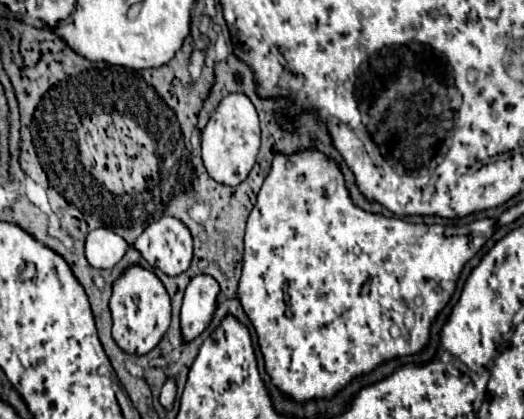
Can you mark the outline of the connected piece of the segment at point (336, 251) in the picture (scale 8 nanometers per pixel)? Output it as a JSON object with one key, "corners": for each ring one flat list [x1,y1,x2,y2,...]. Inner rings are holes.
{"corners":[[306,148,298,150,294,154,276,154,272,160,272,168,258,192,258,202,250,212,248,226,246,226,246,248,244,248,244,262,242,262,242,278,240,278,240,302,244,304,244,312,252,320,256,334,258,334,258,344,266,360,266,372,272,376,272,382,290,398,302,402,306,398,328,398,336,394,342,386,346,386,354,376,360,376,362,372,370,372,376,368,380,362,390,360,394,356,404,356,404,354,416,354,422,350,422,346,428,342,428,332,430,326,436,318,436,314,444,308,444,304,450,300,456,280,462,272,462,266,484,246,484,242,490,238,490,230,496,224,494,218,480,218,464,226,454,226,454,224,412,224,406,222,404,218,392,216,386,218,382,214,372,214,362,208,358,208,350,192,344,184,344,176,340,166,328,158,324,152,316,148],[406,308,414,310,416,322,408,330,404,326,404,312]]}

